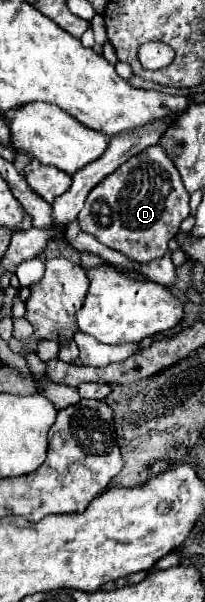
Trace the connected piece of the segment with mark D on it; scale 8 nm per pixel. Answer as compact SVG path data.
M155 145L131 157L111 177L105 177L89 193L77 221L85 233L133 261L153 261L167 253L167 243L177 235L181 221L187 217L189 193L165 149Z

